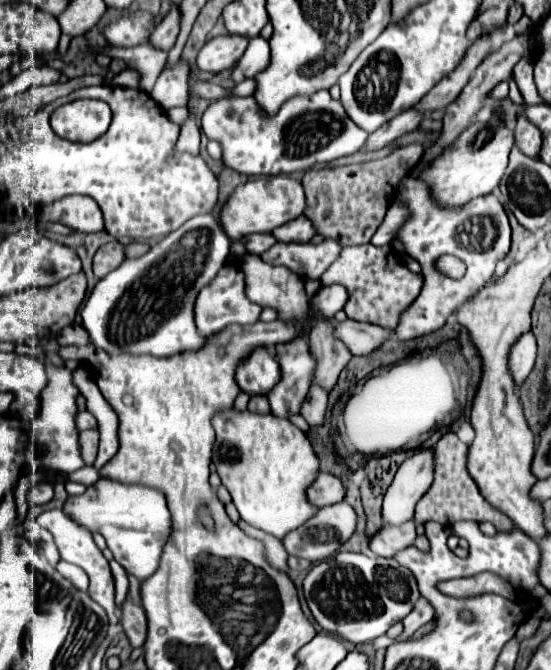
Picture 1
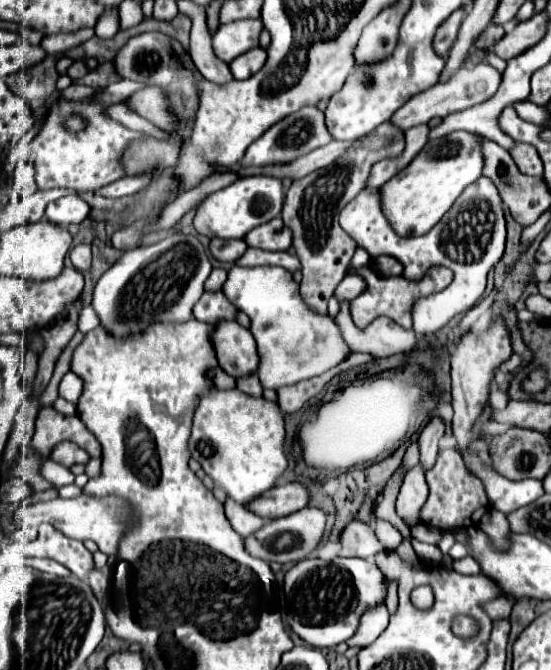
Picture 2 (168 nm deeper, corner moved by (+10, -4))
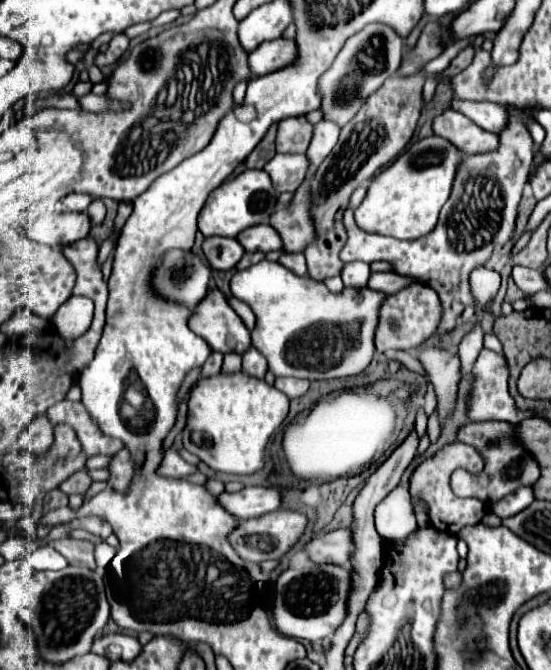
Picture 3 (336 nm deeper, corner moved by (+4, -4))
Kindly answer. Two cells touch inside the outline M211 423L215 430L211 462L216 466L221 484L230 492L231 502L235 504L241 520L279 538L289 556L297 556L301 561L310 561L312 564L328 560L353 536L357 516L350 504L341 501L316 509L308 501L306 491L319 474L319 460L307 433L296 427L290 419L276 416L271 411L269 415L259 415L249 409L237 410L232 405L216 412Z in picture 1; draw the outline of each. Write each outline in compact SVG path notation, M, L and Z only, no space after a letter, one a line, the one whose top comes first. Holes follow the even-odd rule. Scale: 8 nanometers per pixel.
M234 405L216 412L211 423L215 430L211 462L216 466L221 484L230 492L231 502L235 504L241 520L282 541L290 531L301 527L315 515L317 509L308 501L306 491L319 474L319 460L307 433L296 427L290 419L276 416L271 411L269 415L259 415L249 409L237 410Z
M344 501L317 508L314 516L306 520L301 527L290 531L281 542L289 556L297 556L301 561L310 561L312 564L319 563L332 557L353 536L357 527L356 519L354 508Z

